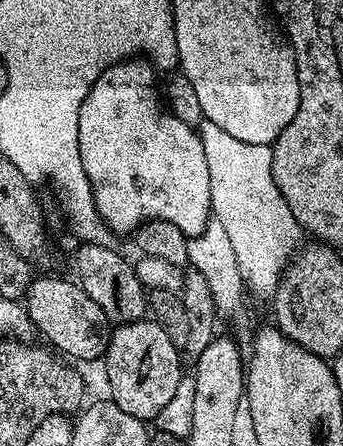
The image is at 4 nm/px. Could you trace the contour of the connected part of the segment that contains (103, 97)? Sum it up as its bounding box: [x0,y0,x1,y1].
[78,59,213,239]

